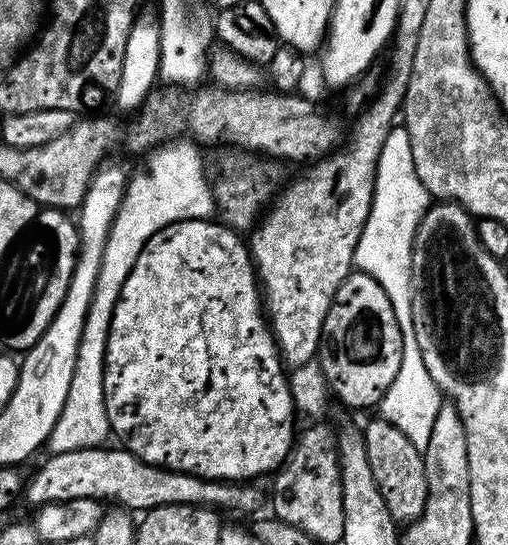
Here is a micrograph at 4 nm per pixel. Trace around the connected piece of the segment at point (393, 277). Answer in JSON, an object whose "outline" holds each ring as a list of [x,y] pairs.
{"outline":[[[395,127],[390,130],[388,139],[384,139],[384,147],[380,147],[372,211],[369,212],[364,231],[361,232],[354,264],[361,272],[372,275],[372,279],[376,279],[384,287],[392,303],[392,311],[396,314],[396,323],[400,324],[400,371],[382,397],[381,416],[385,417],[388,423],[400,427],[400,431],[404,431],[404,435],[412,439],[416,448],[423,451],[428,447],[428,435],[432,435],[432,423],[436,423],[438,408],[444,403],[443,394],[439,392],[438,385],[424,365],[412,319],[413,239],[422,217],[431,205],[430,193],[424,183],[420,183],[416,167],[412,163],[412,143],[408,139],[408,131],[404,127]]]}

